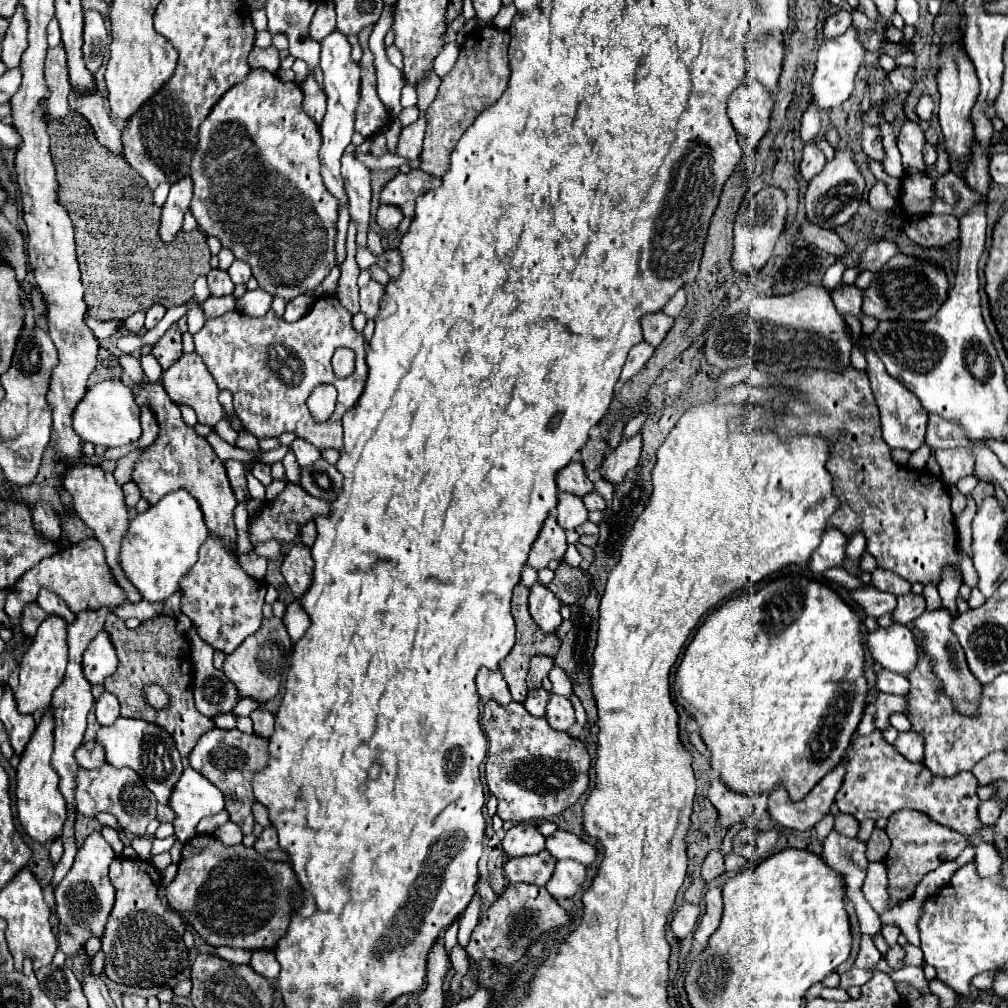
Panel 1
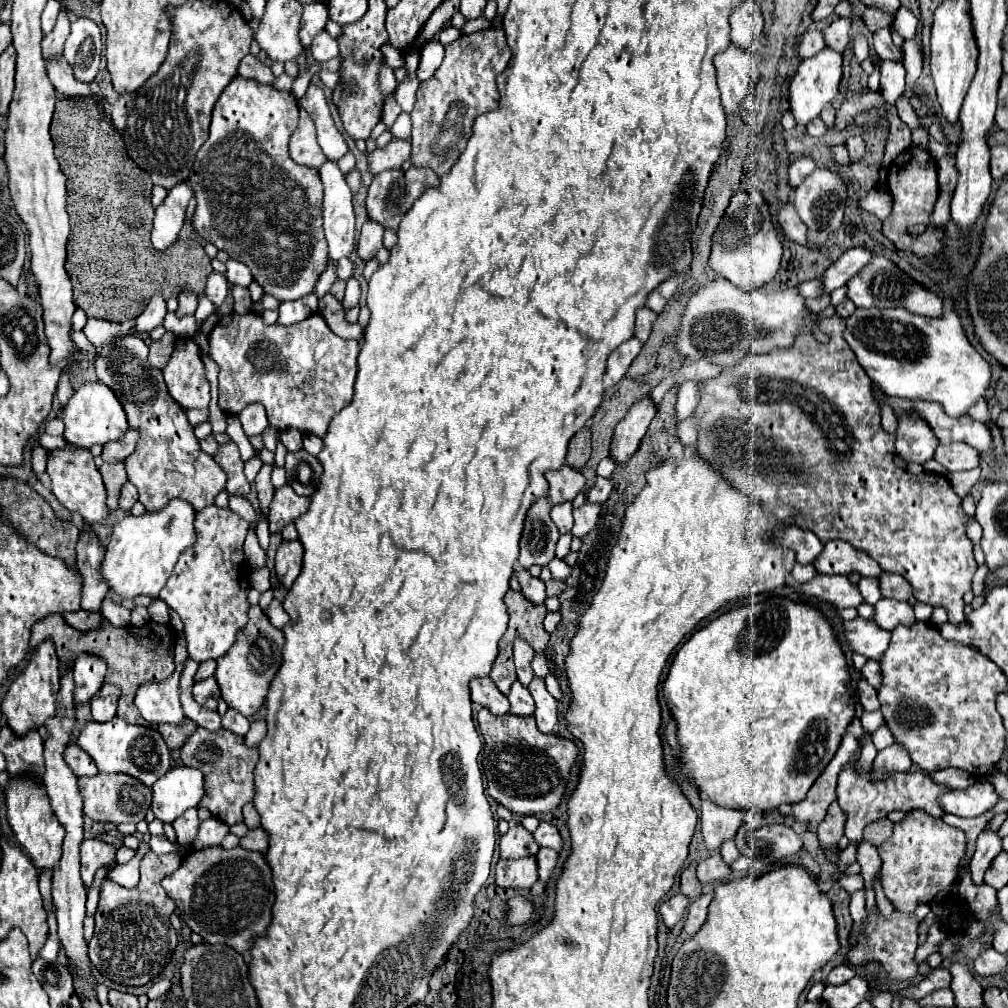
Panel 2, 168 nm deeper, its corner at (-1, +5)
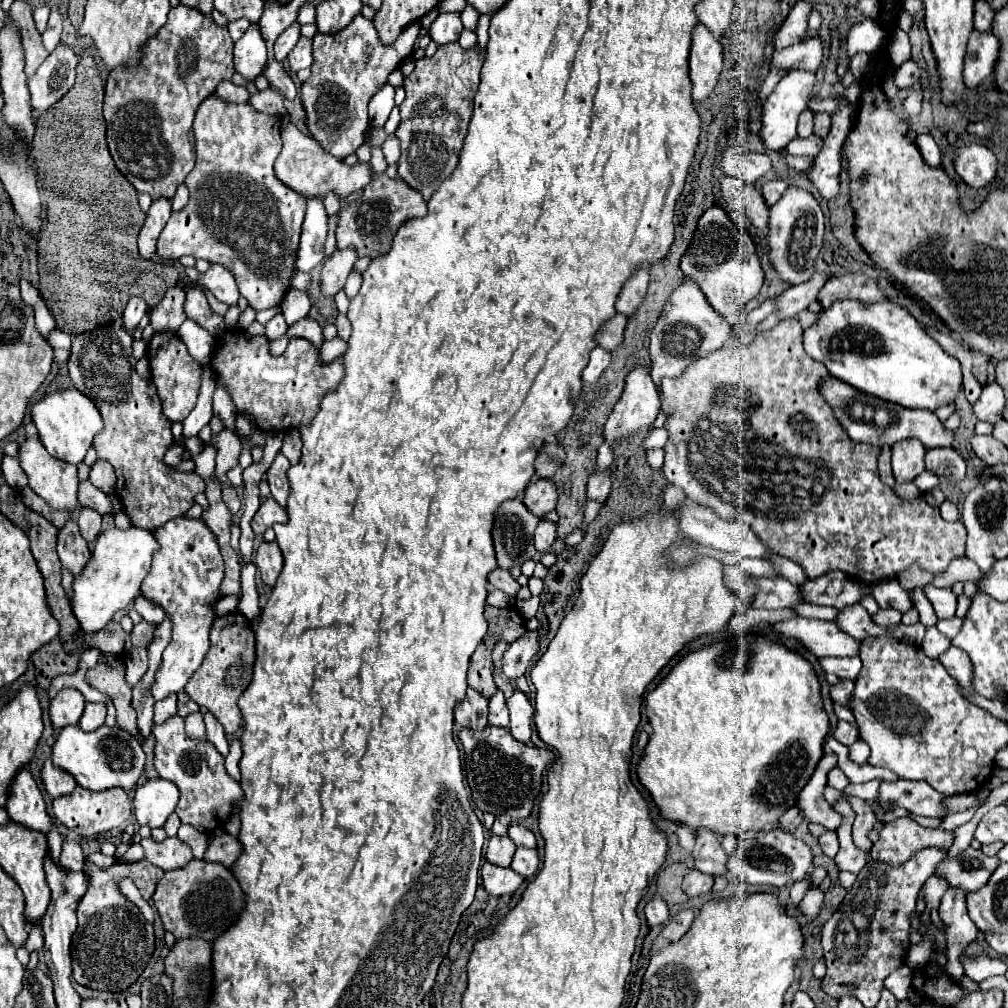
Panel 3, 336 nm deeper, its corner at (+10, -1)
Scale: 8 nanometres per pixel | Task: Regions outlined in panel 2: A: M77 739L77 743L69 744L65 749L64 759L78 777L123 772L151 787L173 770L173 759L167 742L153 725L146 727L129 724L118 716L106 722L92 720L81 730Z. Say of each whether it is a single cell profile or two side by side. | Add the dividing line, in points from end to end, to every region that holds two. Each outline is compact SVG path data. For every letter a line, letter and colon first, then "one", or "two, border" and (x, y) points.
A: two, border (77, 742), (91, 757), (99, 772)

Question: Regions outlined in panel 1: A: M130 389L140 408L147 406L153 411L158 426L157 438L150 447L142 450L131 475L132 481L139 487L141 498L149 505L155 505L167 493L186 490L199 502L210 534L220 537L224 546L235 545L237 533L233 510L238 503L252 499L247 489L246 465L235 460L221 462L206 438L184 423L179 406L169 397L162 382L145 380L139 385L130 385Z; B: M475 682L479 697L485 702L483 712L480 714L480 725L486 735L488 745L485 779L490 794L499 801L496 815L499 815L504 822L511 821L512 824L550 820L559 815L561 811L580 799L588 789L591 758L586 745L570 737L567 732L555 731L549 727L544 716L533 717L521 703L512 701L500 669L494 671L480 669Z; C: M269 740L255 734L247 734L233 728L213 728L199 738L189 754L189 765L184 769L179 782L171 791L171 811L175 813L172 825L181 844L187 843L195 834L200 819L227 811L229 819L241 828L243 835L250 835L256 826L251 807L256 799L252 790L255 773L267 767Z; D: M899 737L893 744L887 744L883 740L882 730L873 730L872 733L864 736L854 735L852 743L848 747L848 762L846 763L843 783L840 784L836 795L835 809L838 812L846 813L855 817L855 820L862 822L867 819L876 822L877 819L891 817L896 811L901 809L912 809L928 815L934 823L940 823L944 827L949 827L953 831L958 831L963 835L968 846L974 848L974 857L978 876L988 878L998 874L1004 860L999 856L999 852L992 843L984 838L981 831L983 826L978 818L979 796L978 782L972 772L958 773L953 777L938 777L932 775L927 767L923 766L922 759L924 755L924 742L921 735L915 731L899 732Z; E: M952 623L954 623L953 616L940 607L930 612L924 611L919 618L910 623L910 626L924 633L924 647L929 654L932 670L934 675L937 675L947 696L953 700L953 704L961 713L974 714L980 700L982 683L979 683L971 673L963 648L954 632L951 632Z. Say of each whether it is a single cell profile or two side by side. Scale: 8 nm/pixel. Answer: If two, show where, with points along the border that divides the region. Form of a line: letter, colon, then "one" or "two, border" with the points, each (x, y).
A: two, border (224, 462), (226, 477), (238, 502)
B: two, border (485, 702), (491, 699), (502, 706), (511, 702)
C: two, border (190, 767), (202, 774), (222, 794), (224, 809)
D: two, border (892, 744), (909, 761), (921, 762)
E: one

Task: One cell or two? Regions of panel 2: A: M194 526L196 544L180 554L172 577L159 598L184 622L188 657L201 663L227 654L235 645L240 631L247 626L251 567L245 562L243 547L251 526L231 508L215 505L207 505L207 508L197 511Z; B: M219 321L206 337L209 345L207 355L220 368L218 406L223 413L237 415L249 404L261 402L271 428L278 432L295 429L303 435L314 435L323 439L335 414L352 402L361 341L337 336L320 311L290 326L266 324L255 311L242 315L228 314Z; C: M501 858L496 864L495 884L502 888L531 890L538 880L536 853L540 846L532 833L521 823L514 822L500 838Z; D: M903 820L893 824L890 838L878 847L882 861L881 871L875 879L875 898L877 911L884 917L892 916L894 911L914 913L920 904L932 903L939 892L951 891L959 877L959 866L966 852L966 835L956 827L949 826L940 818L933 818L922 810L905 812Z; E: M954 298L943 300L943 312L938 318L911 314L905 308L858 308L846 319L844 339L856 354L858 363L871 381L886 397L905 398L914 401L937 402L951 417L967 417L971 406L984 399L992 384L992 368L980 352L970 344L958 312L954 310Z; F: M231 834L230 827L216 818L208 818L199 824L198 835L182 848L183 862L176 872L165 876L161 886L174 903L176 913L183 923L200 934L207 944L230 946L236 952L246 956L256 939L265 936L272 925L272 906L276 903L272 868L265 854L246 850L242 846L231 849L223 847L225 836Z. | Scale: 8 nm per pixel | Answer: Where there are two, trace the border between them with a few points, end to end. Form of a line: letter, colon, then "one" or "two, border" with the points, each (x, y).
A: one
B: one
C: two, border (534, 855), (517, 858), (501, 859)
D: two, border (879, 875), (880, 888), (895, 910)
E: one
F: two, border (221, 845), (201, 846), (191, 849), (184, 854)

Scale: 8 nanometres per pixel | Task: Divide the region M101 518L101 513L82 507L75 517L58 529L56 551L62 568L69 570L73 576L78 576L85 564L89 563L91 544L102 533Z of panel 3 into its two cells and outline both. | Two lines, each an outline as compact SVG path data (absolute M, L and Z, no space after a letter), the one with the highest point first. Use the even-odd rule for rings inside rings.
M87 507L79 508L75 514L81 535L89 544L93 544L99 534L102 533L101 518L101 513Z
M75 517L67 520L63 528L58 529L56 551L62 568L66 568L73 576L89 563L91 544L83 539Z

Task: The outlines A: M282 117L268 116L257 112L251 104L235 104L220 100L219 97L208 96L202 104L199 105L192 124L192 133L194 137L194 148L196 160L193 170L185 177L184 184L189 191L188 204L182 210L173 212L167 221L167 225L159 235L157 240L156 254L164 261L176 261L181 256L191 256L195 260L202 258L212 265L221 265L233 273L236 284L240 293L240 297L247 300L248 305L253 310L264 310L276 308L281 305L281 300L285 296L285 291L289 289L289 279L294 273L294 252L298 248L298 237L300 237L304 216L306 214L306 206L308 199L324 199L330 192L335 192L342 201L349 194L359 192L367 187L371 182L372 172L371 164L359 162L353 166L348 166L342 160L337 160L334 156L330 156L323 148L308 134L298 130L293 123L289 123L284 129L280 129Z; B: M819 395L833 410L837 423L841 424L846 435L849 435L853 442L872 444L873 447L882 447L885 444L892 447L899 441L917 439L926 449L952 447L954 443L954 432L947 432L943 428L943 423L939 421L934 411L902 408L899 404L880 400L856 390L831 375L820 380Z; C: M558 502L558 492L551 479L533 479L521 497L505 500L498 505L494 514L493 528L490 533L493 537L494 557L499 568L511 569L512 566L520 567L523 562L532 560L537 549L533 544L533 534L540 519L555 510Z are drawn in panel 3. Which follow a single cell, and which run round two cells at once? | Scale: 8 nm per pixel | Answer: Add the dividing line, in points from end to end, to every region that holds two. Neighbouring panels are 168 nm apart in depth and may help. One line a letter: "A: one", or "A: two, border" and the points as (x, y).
A: two, border (281, 130), (279, 132), (282, 146), (273, 162), (274, 175), (287, 187), (307, 199)
B: one
C: two, border (521, 497), (524, 505), (540, 518)

